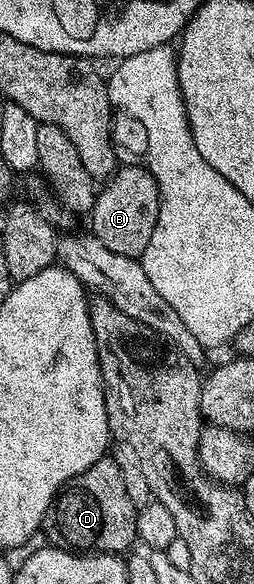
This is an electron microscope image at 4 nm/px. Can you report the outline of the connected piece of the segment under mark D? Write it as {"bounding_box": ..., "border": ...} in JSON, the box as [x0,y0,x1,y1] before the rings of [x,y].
{"bounding_box":[51,457,137,553],"border":[[[106,457],[95,461],[91,469],[79,473],[74,479],[70,479],[61,488],[58,496],[53,501],[51,508],[51,523],[57,530],[57,535],[66,548],[78,553],[92,553],[94,551],[111,551],[114,553],[125,553],[130,550],[129,546],[137,539],[137,514],[135,507],[128,496],[127,486],[124,485],[125,471],[112,457]]]}

